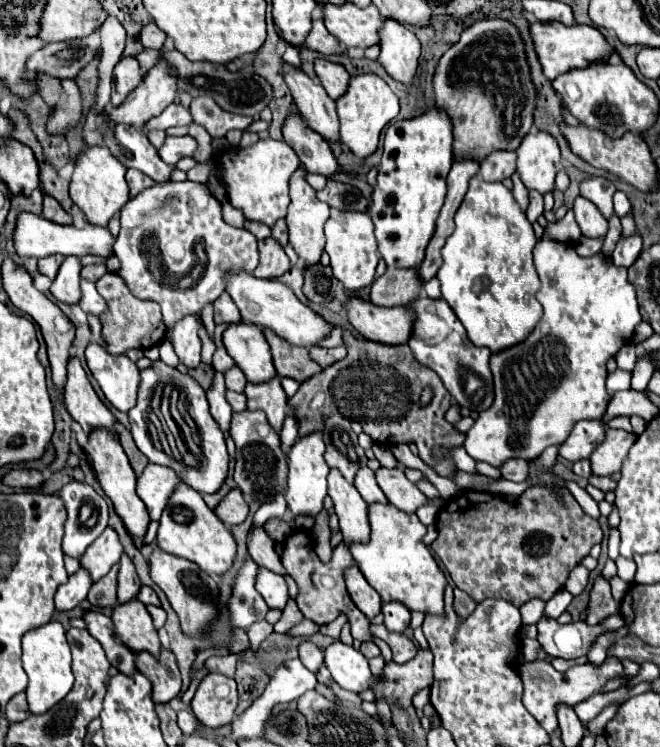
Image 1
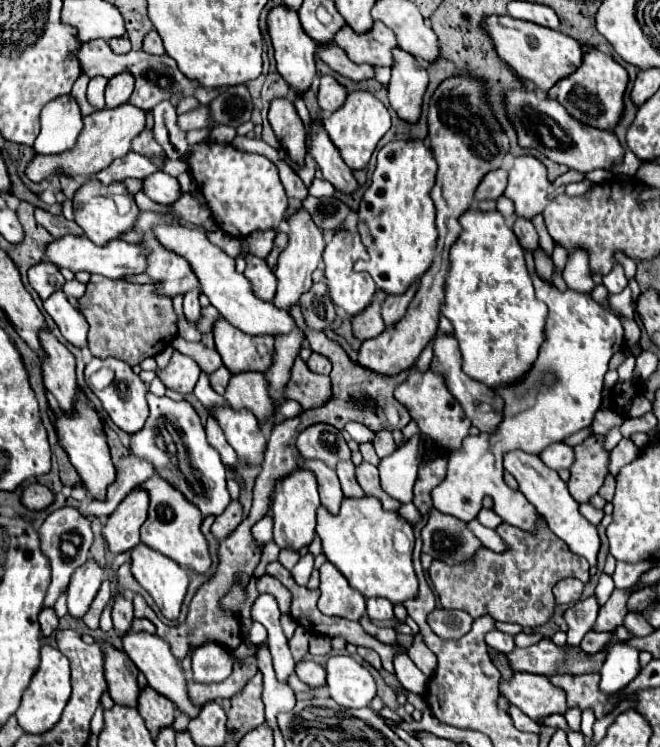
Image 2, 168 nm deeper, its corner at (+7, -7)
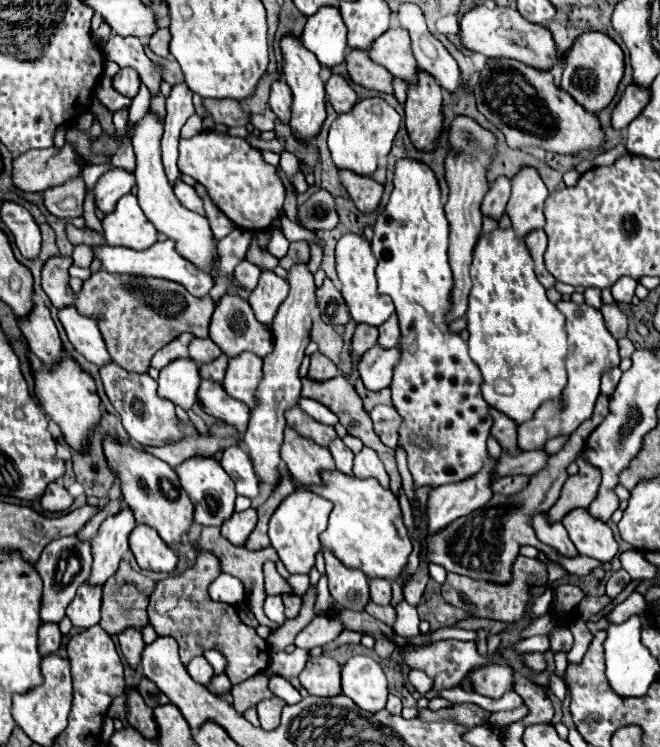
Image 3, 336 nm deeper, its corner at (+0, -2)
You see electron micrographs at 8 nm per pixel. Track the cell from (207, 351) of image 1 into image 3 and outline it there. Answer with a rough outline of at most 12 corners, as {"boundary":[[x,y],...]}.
{"boundary":[[174,241],[144,251],[94,247],[102,269],[172,279],[194,297],[214,277],[176,253]]}

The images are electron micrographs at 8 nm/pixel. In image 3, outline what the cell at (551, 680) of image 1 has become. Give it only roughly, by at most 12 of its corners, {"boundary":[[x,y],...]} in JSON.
{"boundary":[[484,665],[468,673],[472,689],[500,699],[512,691],[508,665]]}

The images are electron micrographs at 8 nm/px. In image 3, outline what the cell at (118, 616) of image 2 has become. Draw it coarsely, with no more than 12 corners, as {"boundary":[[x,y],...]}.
{"boundary":[[138,629],[118,635],[126,663],[140,665],[144,641]]}

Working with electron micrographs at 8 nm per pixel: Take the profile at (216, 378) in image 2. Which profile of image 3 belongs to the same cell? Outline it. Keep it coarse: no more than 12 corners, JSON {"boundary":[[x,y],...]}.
{"boundary":[[228,357],[198,365],[202,379],[222,383]]}

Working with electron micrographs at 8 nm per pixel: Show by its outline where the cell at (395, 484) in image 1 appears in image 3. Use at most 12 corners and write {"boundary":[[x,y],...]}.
{"boundary":[[372,449],[356,453],[352,471],[388,489],[388,473]]}

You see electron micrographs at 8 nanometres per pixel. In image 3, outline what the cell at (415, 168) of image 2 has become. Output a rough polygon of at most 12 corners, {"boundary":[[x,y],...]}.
{"boundary":[[398,159],[374,225],[402,333],[390,383],[416,487],[474,477],[492,415],[450,331],[448,221]]}

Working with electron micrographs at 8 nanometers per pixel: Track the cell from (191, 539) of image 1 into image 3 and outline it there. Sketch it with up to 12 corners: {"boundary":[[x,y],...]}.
{"boundary":[[104,435],[106,461],[138,525],[170,545],[192,525],[176,471]]}

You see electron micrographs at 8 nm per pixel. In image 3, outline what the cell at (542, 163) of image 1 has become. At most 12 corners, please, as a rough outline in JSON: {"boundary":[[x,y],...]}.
{"boundary":[[536,169],[512,179],[506,213],[516,237],[544,227],[548,189]]}

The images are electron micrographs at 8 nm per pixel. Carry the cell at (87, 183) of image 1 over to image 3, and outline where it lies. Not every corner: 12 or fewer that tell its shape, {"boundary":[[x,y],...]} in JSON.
{"boundary":[[136,197],[102,219],[108,245],[148,249],[158,241]]}

